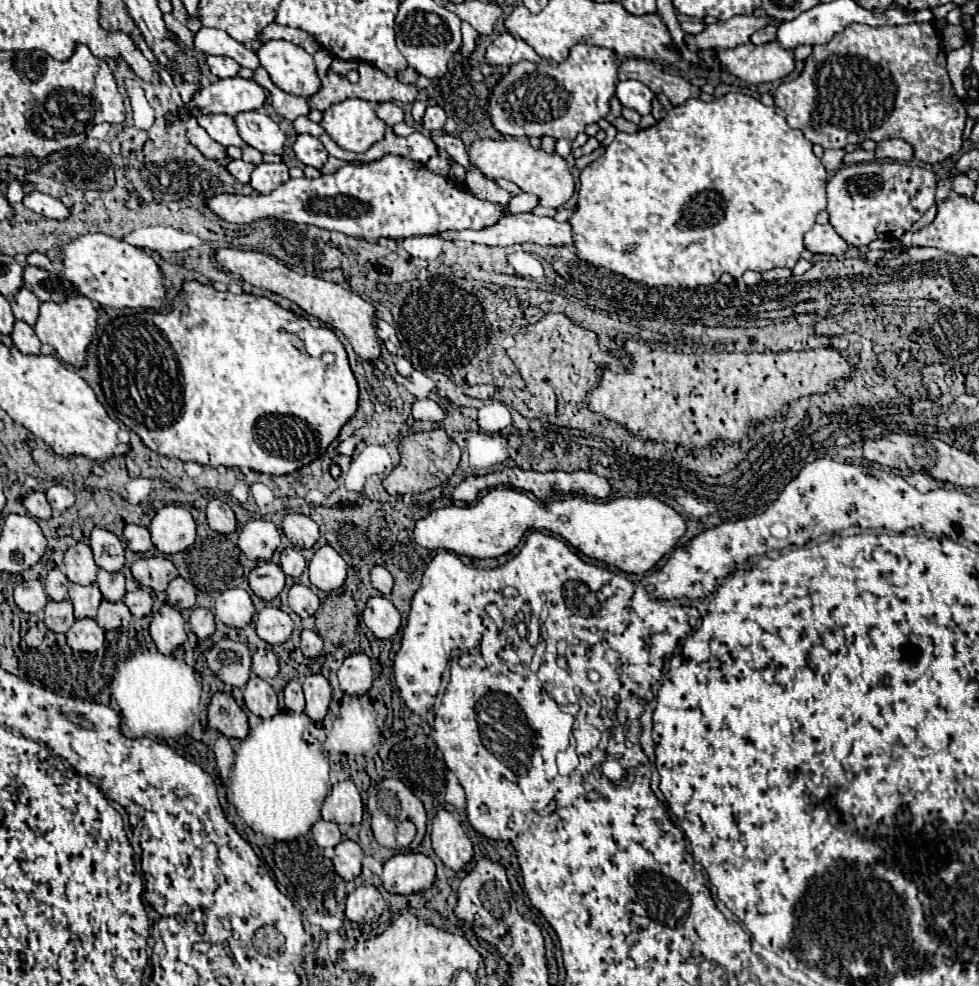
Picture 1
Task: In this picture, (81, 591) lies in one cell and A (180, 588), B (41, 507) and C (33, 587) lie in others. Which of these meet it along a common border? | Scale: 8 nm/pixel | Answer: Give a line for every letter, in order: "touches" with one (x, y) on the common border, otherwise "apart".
A: apart
B: apart
C: apart

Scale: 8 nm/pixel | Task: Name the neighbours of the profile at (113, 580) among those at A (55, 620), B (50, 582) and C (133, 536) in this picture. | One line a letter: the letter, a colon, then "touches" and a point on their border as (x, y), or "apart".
A: apart
B: apart
C: apart

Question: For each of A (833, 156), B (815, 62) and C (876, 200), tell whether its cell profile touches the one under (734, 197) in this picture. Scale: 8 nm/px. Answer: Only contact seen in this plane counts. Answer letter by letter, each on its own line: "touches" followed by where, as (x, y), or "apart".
A: touches (824, 166)
B: touches (791, 126)
C: touches (826, 192)

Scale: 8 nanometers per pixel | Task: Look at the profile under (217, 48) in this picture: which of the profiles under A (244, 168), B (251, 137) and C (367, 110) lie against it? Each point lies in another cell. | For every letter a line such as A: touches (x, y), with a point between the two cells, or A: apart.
A: apart
B: apart
C: apart

